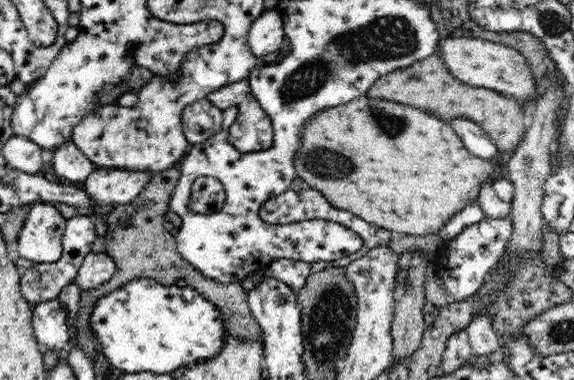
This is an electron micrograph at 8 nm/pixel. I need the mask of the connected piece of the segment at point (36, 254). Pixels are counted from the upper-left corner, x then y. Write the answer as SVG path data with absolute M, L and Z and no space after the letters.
M34 203L18 235L18 253L36 264L57 262L66 222L57 204Z

